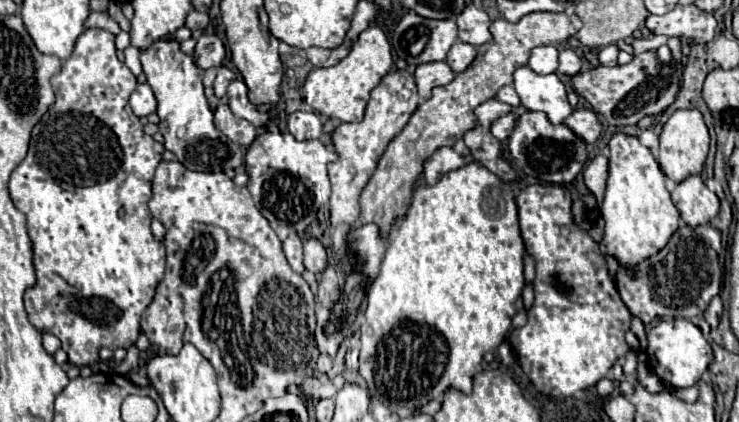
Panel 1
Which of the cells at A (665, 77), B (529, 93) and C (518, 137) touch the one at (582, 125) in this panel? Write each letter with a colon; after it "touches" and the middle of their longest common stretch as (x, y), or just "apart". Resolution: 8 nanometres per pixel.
A: touches (599, 115)
B: touches (568, 115)
C: touches (576, 133)

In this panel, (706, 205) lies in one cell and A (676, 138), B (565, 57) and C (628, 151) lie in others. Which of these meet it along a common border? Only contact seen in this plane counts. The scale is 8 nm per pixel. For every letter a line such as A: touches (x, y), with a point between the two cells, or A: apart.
A: touches (687, 176)
B: apart
C: touches (676, 207)

